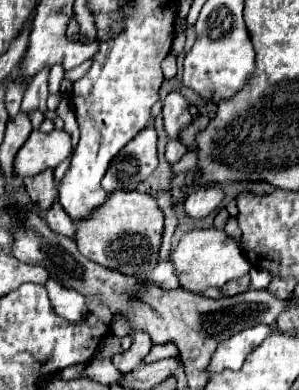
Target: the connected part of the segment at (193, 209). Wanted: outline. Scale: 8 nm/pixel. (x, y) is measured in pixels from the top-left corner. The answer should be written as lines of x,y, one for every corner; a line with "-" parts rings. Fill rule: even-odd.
220,187
192,191
184,201
184,211
192,219
204,219
216,211
224,201
224,191

